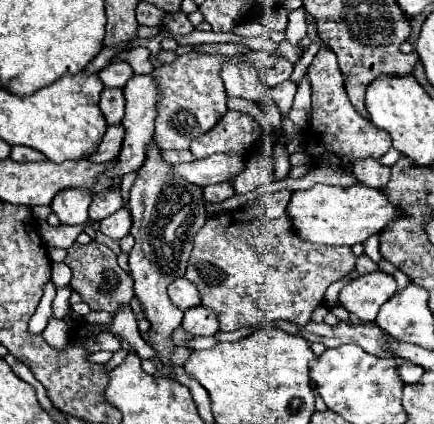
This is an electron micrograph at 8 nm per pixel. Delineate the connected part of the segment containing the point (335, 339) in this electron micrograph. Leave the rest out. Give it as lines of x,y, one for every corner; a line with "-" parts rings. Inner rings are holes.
307,322
299,328
299,334
309,342
321,342
327,348
337,348
341,344
357,344
365,352
377,356
377,358
393,358
401,360
393,350
389,350
389,342
393,340
387,332
377,328
377,324
345,324
339,322
339,326
331,328
327,324
315,324

